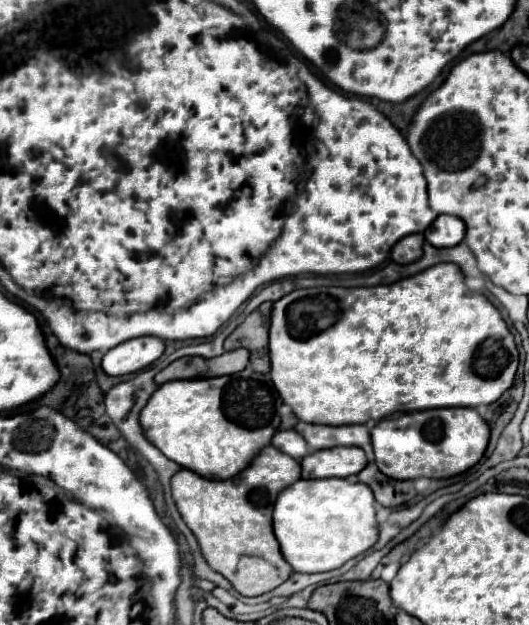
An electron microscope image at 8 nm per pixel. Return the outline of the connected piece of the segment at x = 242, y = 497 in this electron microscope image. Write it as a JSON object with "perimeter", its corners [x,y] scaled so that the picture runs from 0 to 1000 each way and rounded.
{"perimeter":[[[512,712],[497,715],[471,747],[425,773],[376,763],[357,750],[335,754],[331,766],[323,766],[327,802],[350,840],[365,850],[388,898],[456,952],[497,952],[531,936],[554,914],[527,882],[512,843],[512,821],[527,786],[558,766],[569,766],[565,738]]]}

